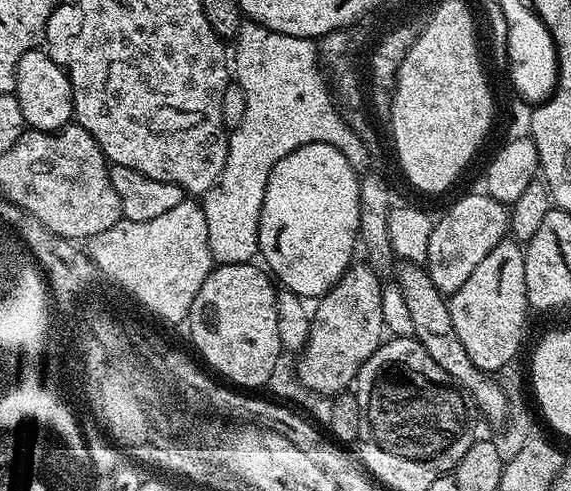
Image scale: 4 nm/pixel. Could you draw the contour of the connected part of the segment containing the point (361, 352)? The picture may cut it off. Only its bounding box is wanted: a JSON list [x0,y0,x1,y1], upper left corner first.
[296,263,385,399]

